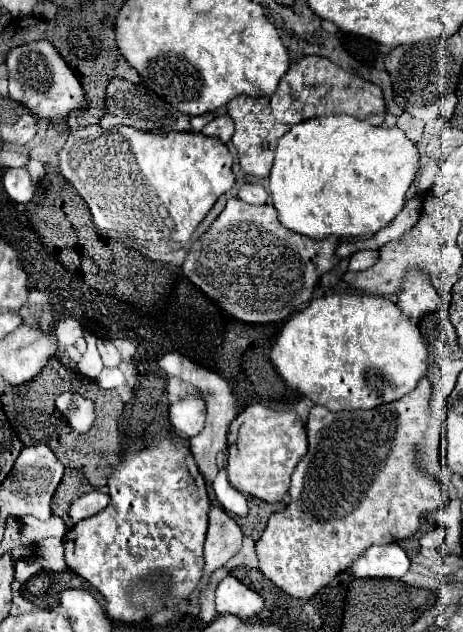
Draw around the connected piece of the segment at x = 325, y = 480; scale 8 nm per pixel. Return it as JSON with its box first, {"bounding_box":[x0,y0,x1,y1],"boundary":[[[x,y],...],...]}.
{"bounding_box":[255,378,447,598],"boundary":[[[425,378],[405,398],[373,410],[331,412],[317,404],[311,408],[311,422],[307,420],[307,428],[311,424],[309,452],[297,464],[291,476],[291,502],[283,512],[269,518],[267,530],[255,544],[259,570],[265,578],[269,578],[289,596],[311,598],[339,572],[343,572],[349,560],[359,556],[367,546],[391,544],[413,536],[419,528],[421,516],[445,504],[447,496],[443,488],[419,468],[415,450],[415,446],[423,442],[423,430],[429,422],[429,398],[431,384]]]}

